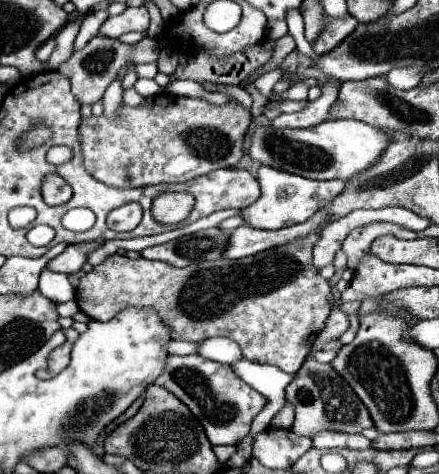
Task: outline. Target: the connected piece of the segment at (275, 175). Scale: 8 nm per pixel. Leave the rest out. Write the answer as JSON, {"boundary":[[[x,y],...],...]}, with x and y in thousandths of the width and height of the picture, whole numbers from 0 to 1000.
{"boundary":[[[613,348],[590,352],[590,390],[595,390],[595,416],[554,441],[554,462],[563,475],[581,483],[645,483],[658,475],[677,475],[699,466],[708,454],[718,454],[736,432],[754,428],[781,399],[786,386],[763,378],[763,382],[713,382],[695,378]]]}

